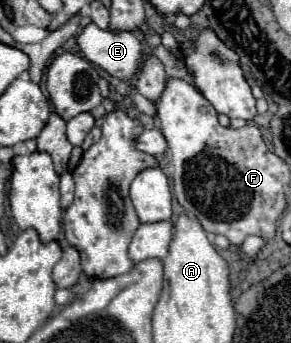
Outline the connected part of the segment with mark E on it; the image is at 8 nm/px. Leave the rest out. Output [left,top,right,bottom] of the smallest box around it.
[77,23,141,79]

